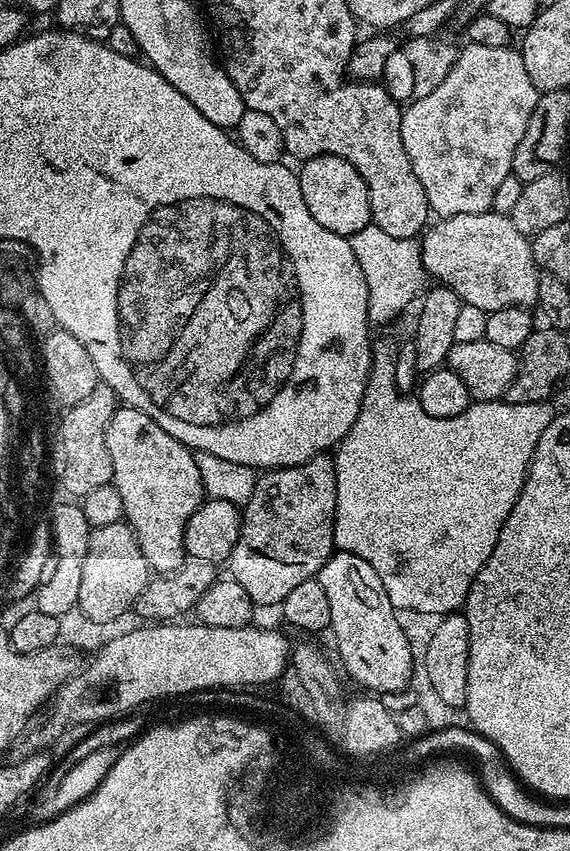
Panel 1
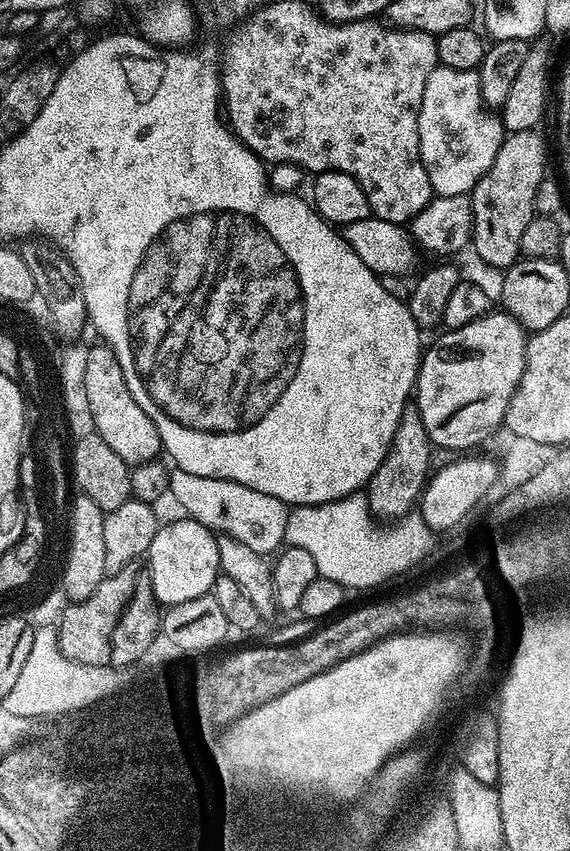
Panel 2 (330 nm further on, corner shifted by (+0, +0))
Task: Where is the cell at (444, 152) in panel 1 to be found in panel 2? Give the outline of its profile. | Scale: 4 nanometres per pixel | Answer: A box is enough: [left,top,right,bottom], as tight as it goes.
[416,67,506,196]

